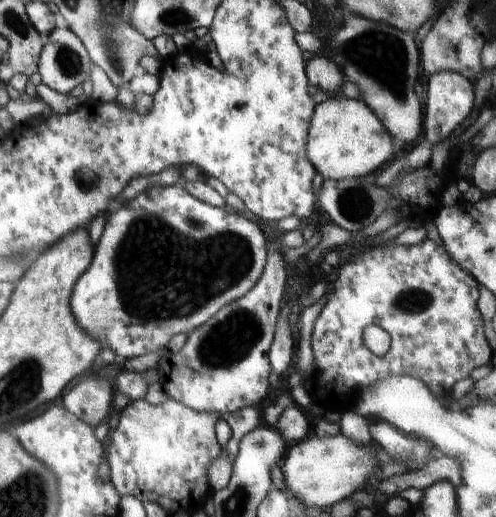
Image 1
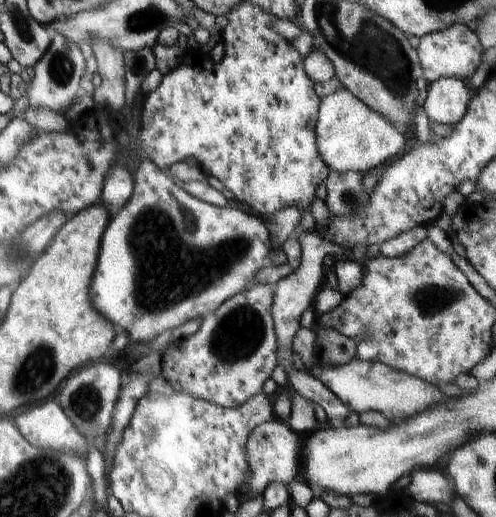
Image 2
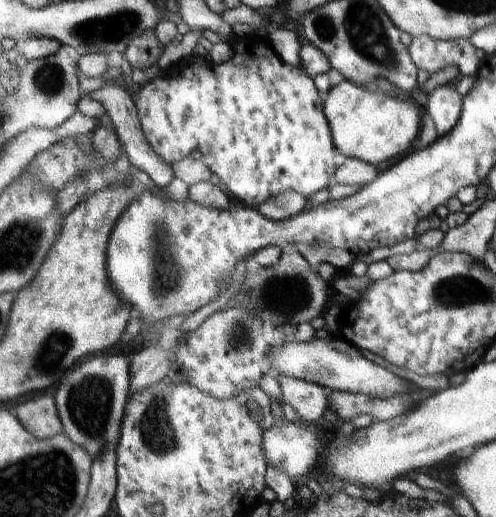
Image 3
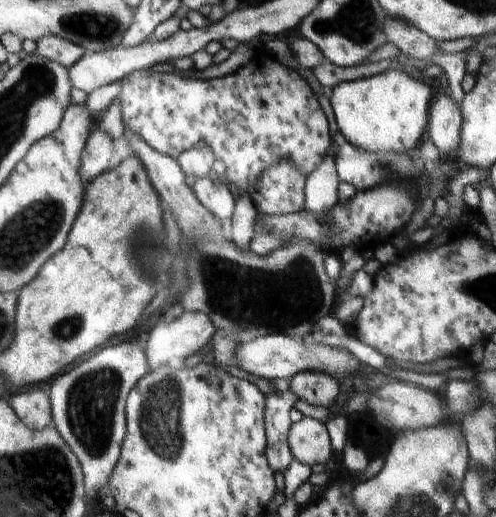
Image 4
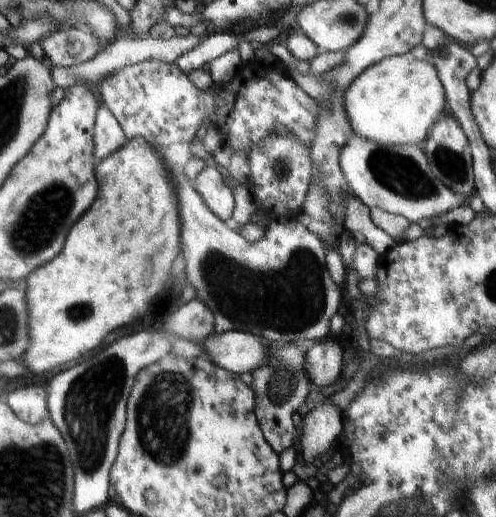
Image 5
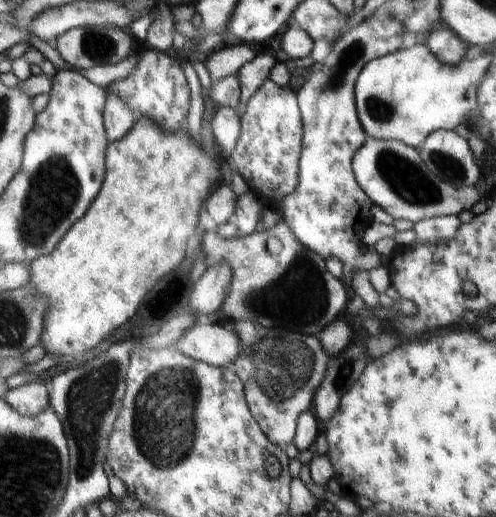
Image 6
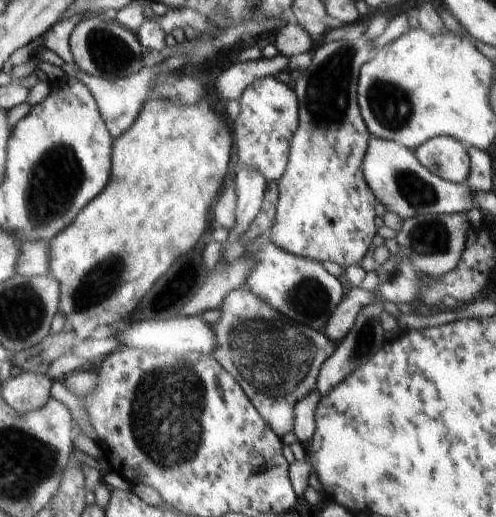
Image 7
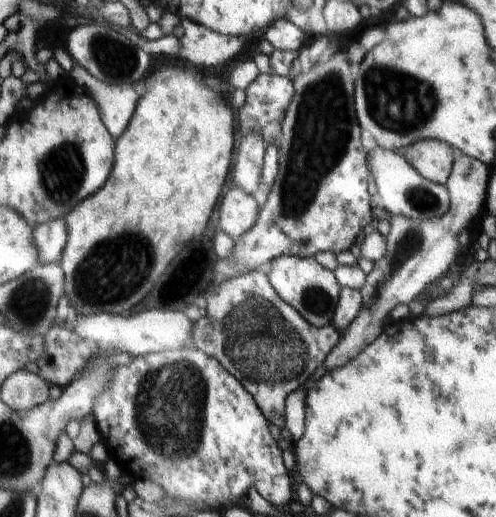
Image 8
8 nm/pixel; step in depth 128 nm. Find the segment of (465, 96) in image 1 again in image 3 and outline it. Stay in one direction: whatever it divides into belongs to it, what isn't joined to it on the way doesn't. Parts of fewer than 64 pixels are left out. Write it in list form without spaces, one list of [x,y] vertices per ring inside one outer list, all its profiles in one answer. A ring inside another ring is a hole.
[[[447,84],[441,85],[429,94],[426,103],[428,104],[426,114],[433,120],[438,137],[450,132],[456,126],[463,103],[463,97],[456,89]]]

